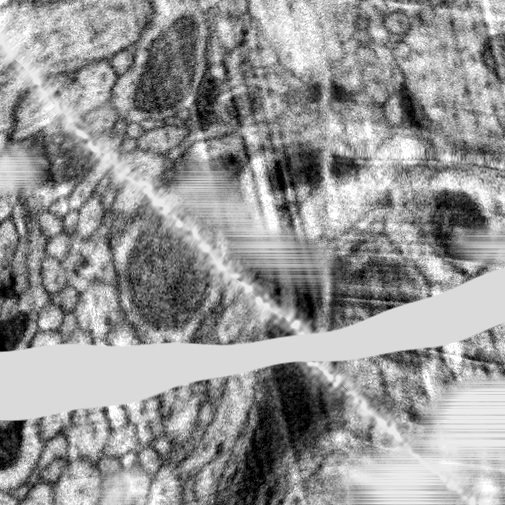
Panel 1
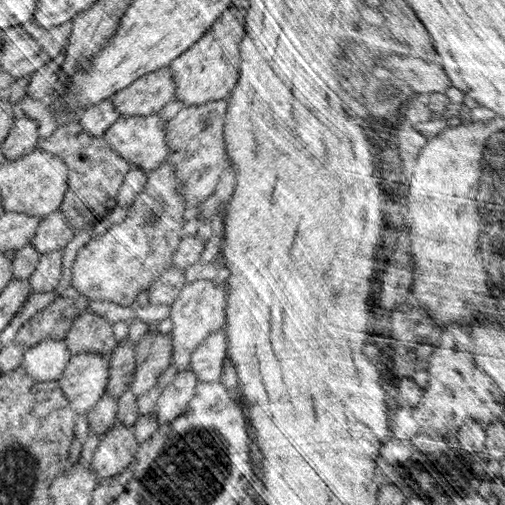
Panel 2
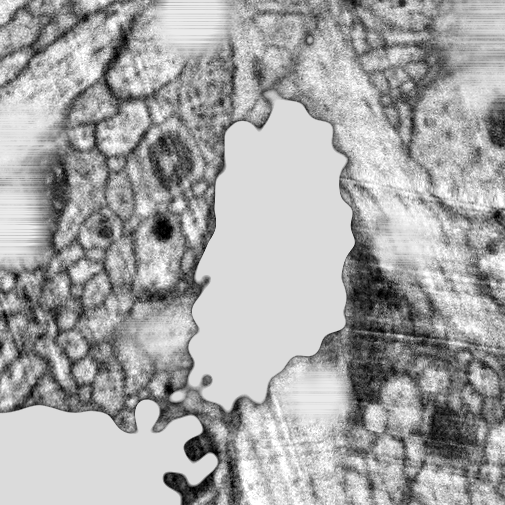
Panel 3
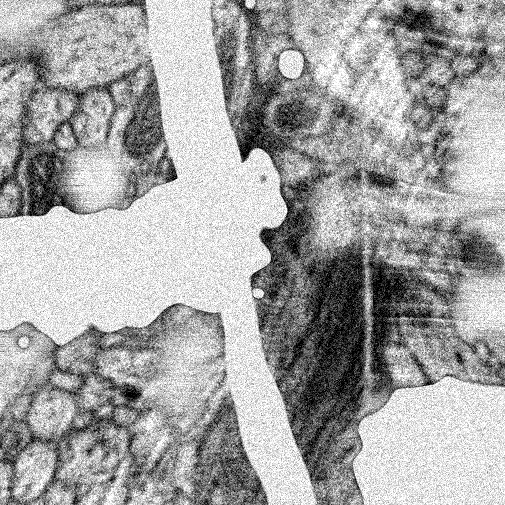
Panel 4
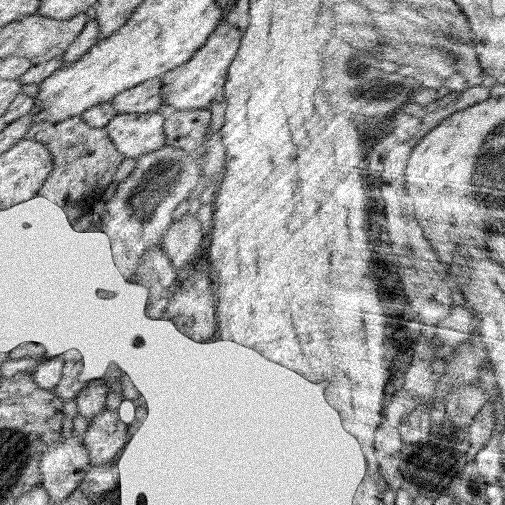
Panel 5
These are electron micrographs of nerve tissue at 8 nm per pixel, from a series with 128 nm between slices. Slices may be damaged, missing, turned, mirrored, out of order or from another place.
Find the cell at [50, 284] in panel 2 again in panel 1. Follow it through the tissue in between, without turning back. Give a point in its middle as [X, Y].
[53, 161]

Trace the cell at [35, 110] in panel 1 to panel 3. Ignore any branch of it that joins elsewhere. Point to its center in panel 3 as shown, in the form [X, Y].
[94, 103]

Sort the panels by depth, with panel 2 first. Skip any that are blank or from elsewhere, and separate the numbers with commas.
2, 5, 3, 4, 1

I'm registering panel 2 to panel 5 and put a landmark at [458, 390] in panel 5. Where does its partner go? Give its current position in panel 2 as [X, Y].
[461, 399]

